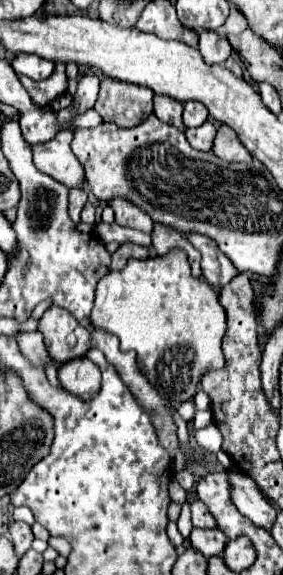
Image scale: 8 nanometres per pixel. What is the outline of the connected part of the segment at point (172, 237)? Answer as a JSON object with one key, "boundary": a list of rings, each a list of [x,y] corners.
{"boundary":[[[155,224],[151,238],[153,238],[153,250],[155,250],[159,256],[167,254],[167,252],[173,250],[173,248],[179,248],[179,250],[187,252],[189,264],[191,264],[191,274],[193,274],[195,278],[201,278],[201,268],[199,268],[201,254],[199,254],[199,252],[193,248],[193,244],[191,244],[189,240],[185,240],[177,230],[173,230],[173,228],[169,228],[169,226],[163,226],[163,224]]]}

